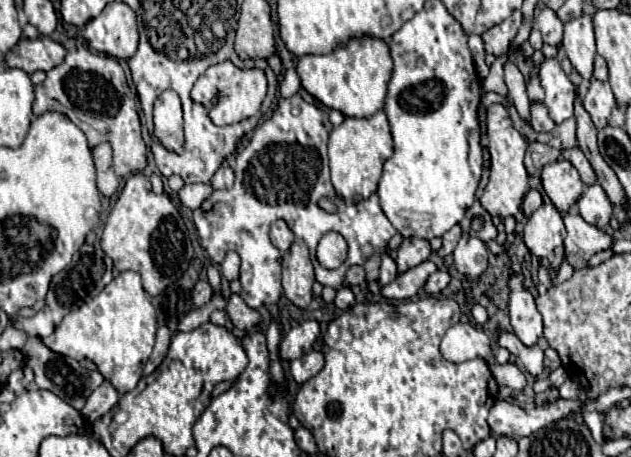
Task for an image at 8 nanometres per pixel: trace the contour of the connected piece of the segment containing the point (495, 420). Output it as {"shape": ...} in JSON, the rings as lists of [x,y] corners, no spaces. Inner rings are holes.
{"shape":[[[561,397],[555,403],[543,403],[533,409],[521,409],[515,403],[497,399],[489,409],[487,423],[495,437],[525,437],[557,419],[567,417],[569,413],[579,413],[579,407],[581,405],[577,401],[565,401]]]}

